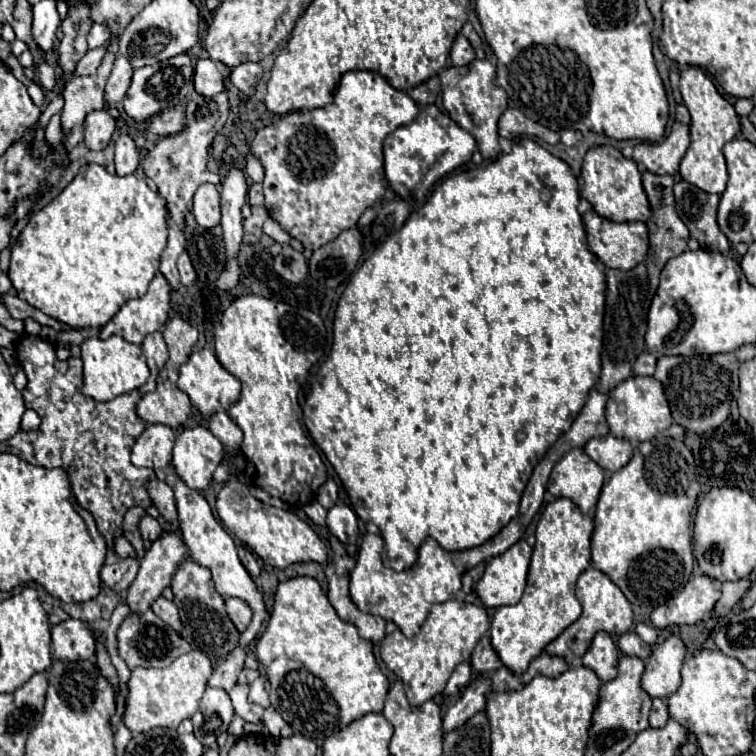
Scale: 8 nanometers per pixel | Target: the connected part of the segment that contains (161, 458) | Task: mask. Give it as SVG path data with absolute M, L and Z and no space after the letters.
M147 425L131 449L131 463L137 467L149 467L159 477L163 477L163 469L173 457L173 443L175 433L167 425Z

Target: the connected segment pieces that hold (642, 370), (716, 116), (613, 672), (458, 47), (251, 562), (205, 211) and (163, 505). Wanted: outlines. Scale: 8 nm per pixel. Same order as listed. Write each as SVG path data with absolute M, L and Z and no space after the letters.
M641 353L633 365L635 375L653 375L655 373L657 357L653 353Z
M689 67L681 73L679 91L691 113L691 127L689 127L691 129L691 145L681 161L679 173L687 183L693 183L701 191L721 195L727 185L727 167L725 167L725 159L723 159L723 145L737 137L739 117L737 117L733 105L719 95L711 77L705 71L701 71L699 67Z
M599 631L589 647L589 651L583 657L583 665L593 669L597 677L607 683L617 677L617 661L619 661L619 649L609 633Z
M457 35L455 43L453 43L453 49L451 49L451 65L453 67L461 67L465 63L471 63L475 59L475 51L473 47L469 45L467 37L463 35Z
M239 545L237 551L239 551L239 559L241 559L243 567L249 571L249 575L251 575L251 577L259 577L259 565L257 565L253 553L251 553L249 549L245 549L243 545Z
M203 183L193 197L193 215L197 223L205 229L219 225L221 209L219 209L219 189L217 185Z
M149 479L147 483L147 493L153 501L153 505L157 507L157 511L163 515L165 521L173 523L177 521L177 507L175 507L175 497L173 497L173 489L159 479Z

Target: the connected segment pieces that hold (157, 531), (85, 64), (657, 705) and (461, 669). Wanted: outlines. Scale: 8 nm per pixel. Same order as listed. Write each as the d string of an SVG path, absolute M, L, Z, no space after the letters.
M145 515L145 517L141 517L141 521L139 521L139 531L141 531L141 537L143 537L143 539L155 541L155 539L161 535L163 529L161 529L161 525L157 523L155 517Z
M105 47L89 49L87 55L77 63L75 75L93 75L93 71L97 71L97 67L101 65L103 57L105 57Z
M653 699L653 707L651 707L651 717L649 717L649 723L651 727L663 727L669 719L669 713L667 713L667 703L663 699Z
M463 661L463 663L453 671L451 679L447 681L445 695L455 695L455 693L459 693L463 687L469 685L471 677L473 677L473 667L471 667L469 661Z

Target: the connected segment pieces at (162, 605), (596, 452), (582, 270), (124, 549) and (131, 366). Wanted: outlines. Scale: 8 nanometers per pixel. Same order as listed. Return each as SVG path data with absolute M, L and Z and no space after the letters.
M159 597L159 599L153 601L151 609L153 609L153 613L159 615L165 623L169 623L177 633L181 631L181 621L179 621L179 615L177 615L177 607L175 607L171 601L167 601L165 597Z
M603 435L603 437L593 437L585 445L585 453L603 469L607 471L619 471L629 463L633 457L633 445L627 439L619 439L615 435Z
M517 139L513 143L513 151L509 155L501 155L497 157L493 163L489 163L487 167L477 167L477 169L467 169L465 173L457 173L455 177L447 177L445 181L441 181L431 199L415 213L409 215L407 223L393 233L361 267L359 271L353 275L353 279L349 281L347 289L343 291L337 311L335 311L335 325L333 325L333 349L329 359L319 367L317 377L311 385L311 395L307 397L307 407L309 407L309 417L305 419L305 425L309 429L309 435L313 437L313 441L317 443L317 447L325 453L327 461L333 465L333 469L337 471L339 479L343 481L343 487L349 495L351 501L351 509L357 513L357 517L365 523L375 523L379 527L379 533L385 541L385 565L391 567L393 571L405 571L409 567L413 567L417 563L417 553L419 547L425 543L427 537L433 537L445 551L463 551L463 549L471 549L471 547L479 547L485 541L489 541L493 535L497 535L519 511L519 501L525 489L525 483L529 481L529 475L533 473L533 467L543 459L545 451L557 441L557 437L565 431L569 431L573 419L577 419L581 407L587 401L589 389L599 381L599 373L601 373L601 345L603 345L603 311L605 311L605 273L603 267L599 263L599 259L587 249L587 239L585 239L585 229L583 229L583 221L581 215L577 211L579 205L579 191L577 191L577 179L573 177L569 165L561 159L557 159L555 155L551 155L549 151L545 151L539 143L531 141L531 139Z
M117 537L117 539L115 539L115 543L113 543L113 549L115 549L115 553L117 553L119 557L127 557L127 555L135 555L133 547L129 545L129 541L127 541L125 537Z
M111 335L109 339L89 337L81 345L81 359L83 359L83 387L81 391L95 401L111 401L117 395L129 393L139 389L149 379L149 369L141 347L135 343L125 341L119 335Z

